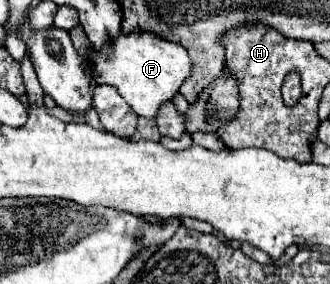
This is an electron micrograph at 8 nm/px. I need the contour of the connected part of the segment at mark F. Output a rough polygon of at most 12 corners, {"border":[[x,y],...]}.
{"border":[[120,31],[90,57],[114,85],[154,119],[190,75],[178,43]]}

